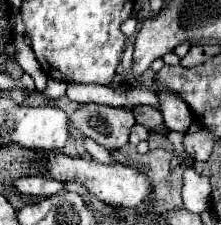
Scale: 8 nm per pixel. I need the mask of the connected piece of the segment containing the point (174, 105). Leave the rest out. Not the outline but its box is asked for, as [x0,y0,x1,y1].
[157,89,193,131]

